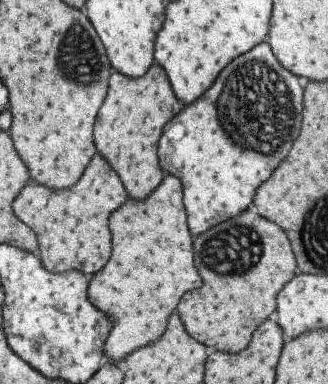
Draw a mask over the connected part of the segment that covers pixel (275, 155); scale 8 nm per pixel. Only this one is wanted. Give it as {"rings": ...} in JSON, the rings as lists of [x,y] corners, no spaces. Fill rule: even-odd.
{"rings":[[[264,42],[226,64],[210,90],[162,128],[158,164],[164,172],[182,182],[182,200],[190,234],[202,234],[246,210],[256,188],[288,154],[302,120],[304,88],[300,82],[304,80],[286,72]],[[254,94],[260,94],[256,102]]]}

